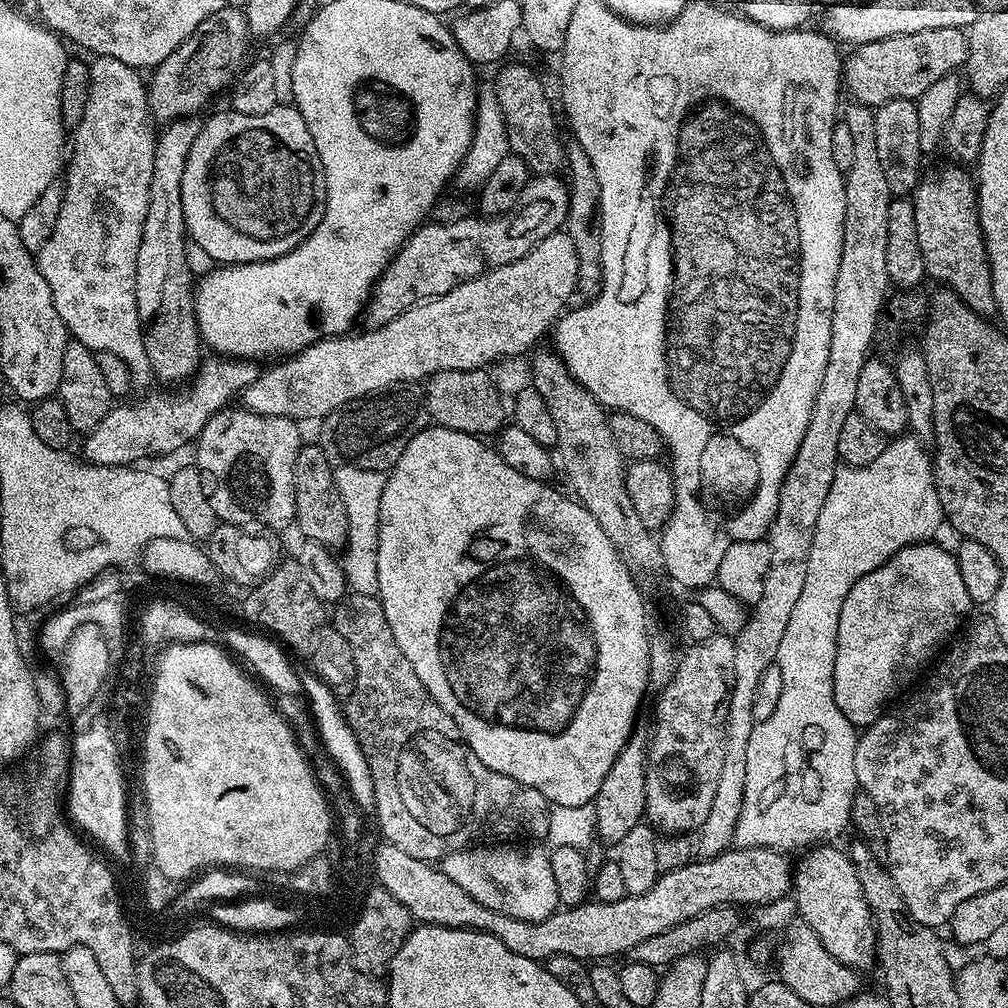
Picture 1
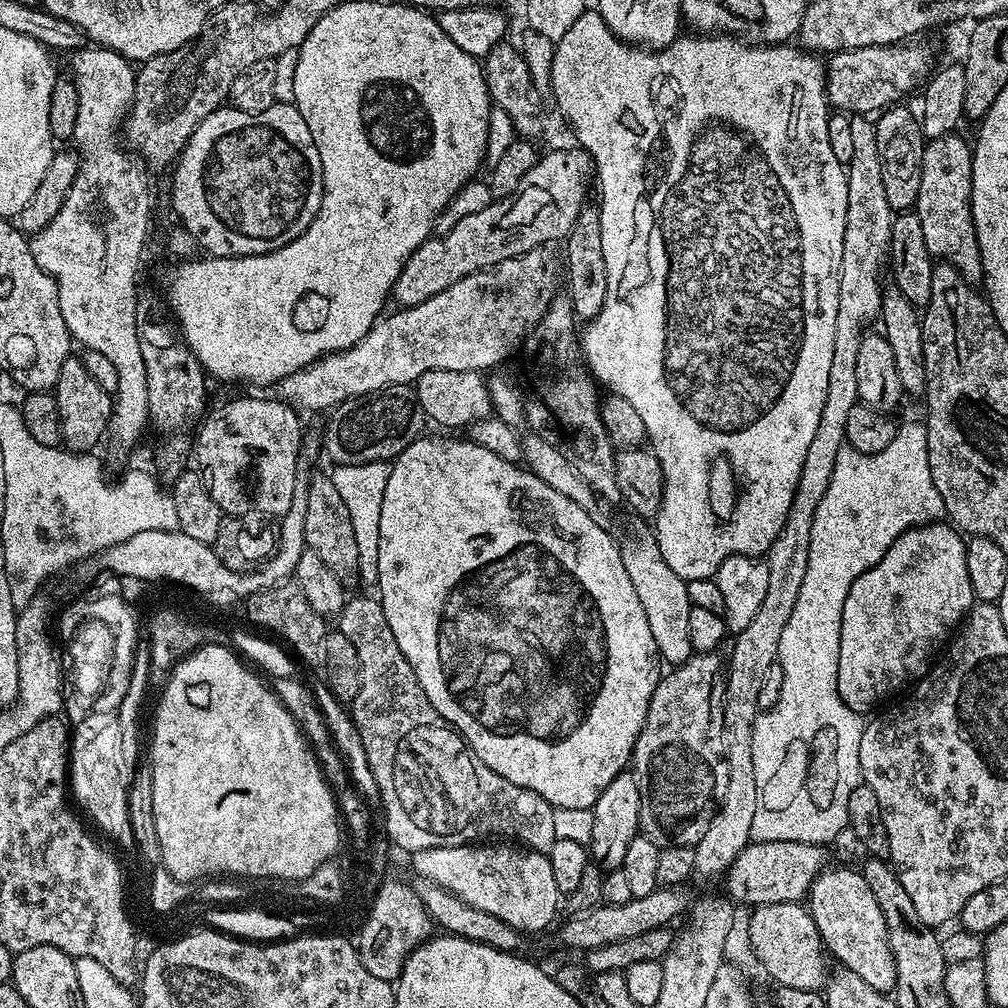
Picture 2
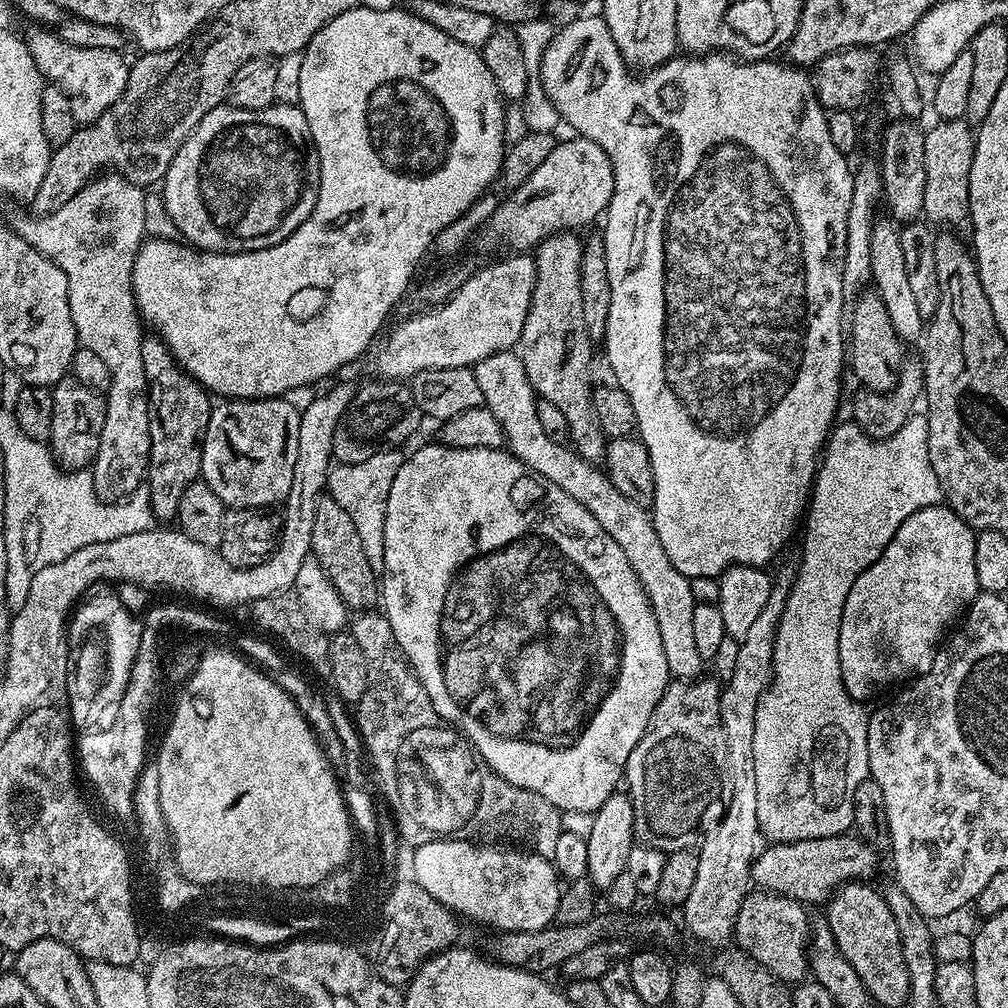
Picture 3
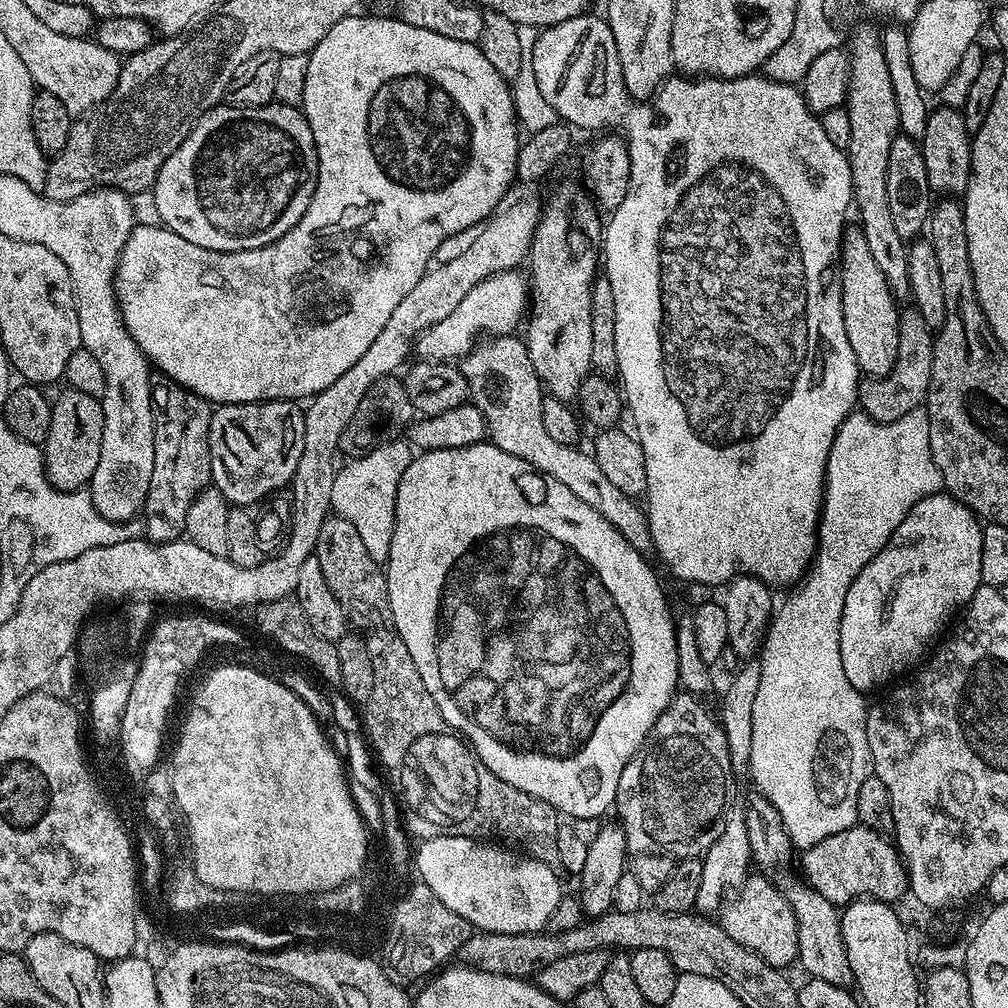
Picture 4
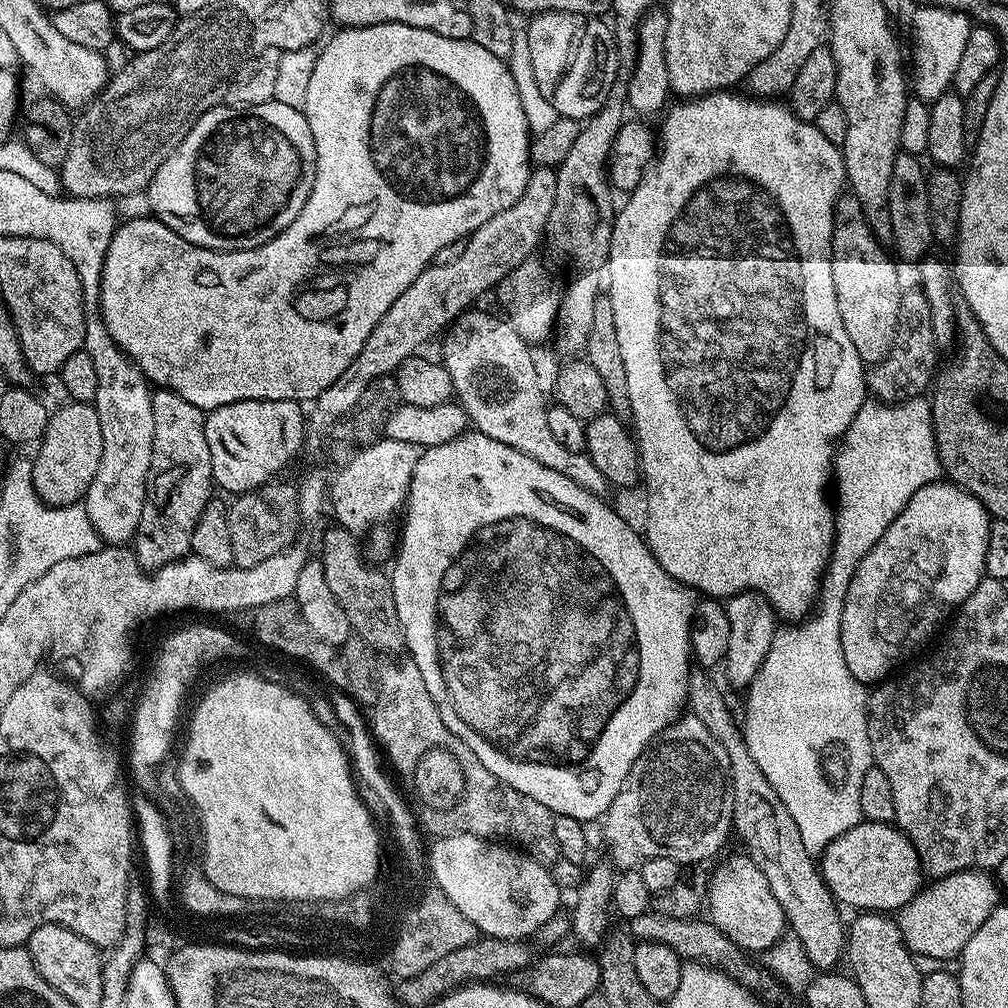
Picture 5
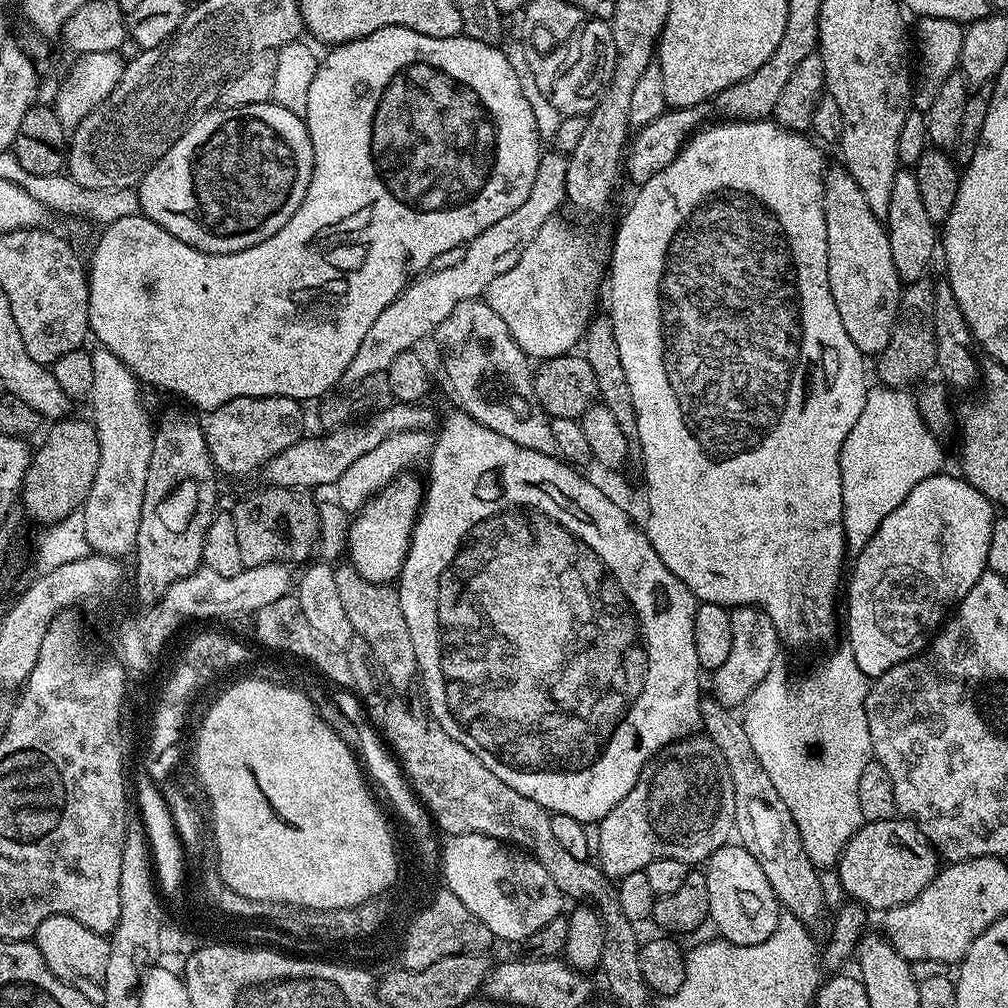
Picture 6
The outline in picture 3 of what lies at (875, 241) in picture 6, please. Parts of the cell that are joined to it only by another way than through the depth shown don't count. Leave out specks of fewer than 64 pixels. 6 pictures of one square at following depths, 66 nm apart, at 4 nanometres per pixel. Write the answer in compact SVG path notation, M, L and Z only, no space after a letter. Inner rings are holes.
M875 291L857 295L854 303L846 324L846 360L850 372L864 383L861 385L867 391L889 392L900 377L900 368L906 359L905 345L890 322L890 314L886 314L886 306L882 306L882 298L876 296Z

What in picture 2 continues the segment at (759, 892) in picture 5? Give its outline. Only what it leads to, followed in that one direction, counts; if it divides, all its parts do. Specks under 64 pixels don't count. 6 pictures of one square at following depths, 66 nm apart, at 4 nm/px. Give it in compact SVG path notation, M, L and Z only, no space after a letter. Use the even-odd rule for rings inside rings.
M793 902L790 904L757 904L751 909L752 917L748 920L748 944L752 947L752 952L756 955L758 963L764 967L764 972L773 980L773 985L782 988L793 988L794 990L810 990L811 992L820 992L826 984L826 968L824 972L824 956L826 960L826 949L818 934L818 926L814 926L814 918L809 914L807 907L803 903Z

